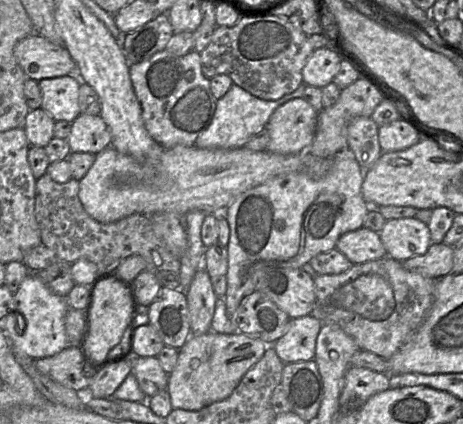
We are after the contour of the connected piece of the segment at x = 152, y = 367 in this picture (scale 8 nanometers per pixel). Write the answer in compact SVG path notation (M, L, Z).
M132 355L127 360L129 360L131 358L132 358L132 372L131 373L135 376L135 378L137 379L137 382L139 384L140 389L143 391L143 393L147 397L152 397L152 396L156 395L157 393L159 393L160 391L167 389L168 375L169 374L167 374L162 369L157 357L135 357L134 355Z

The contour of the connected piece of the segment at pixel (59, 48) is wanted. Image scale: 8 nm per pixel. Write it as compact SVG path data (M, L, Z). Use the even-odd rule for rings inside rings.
M32 33L21 39L14 48L14 56L27 79L40 81L76 74L76 65L63 44Z

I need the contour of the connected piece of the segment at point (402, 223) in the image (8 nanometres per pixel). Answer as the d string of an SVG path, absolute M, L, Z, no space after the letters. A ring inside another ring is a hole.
M416 217L386 220L379 236L387 256L400 262L424 254L432 244L428 225Z

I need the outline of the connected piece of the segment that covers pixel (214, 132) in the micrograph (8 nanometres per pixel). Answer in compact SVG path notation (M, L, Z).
M302 82L292 93L276 100L264 100L233 83L226 94L217 100L212 120L197 137L195 146L208 149L235 149L245 146L252 135L266 126L270 116L280 105L294 98L303 98L305 88L306 84Z

